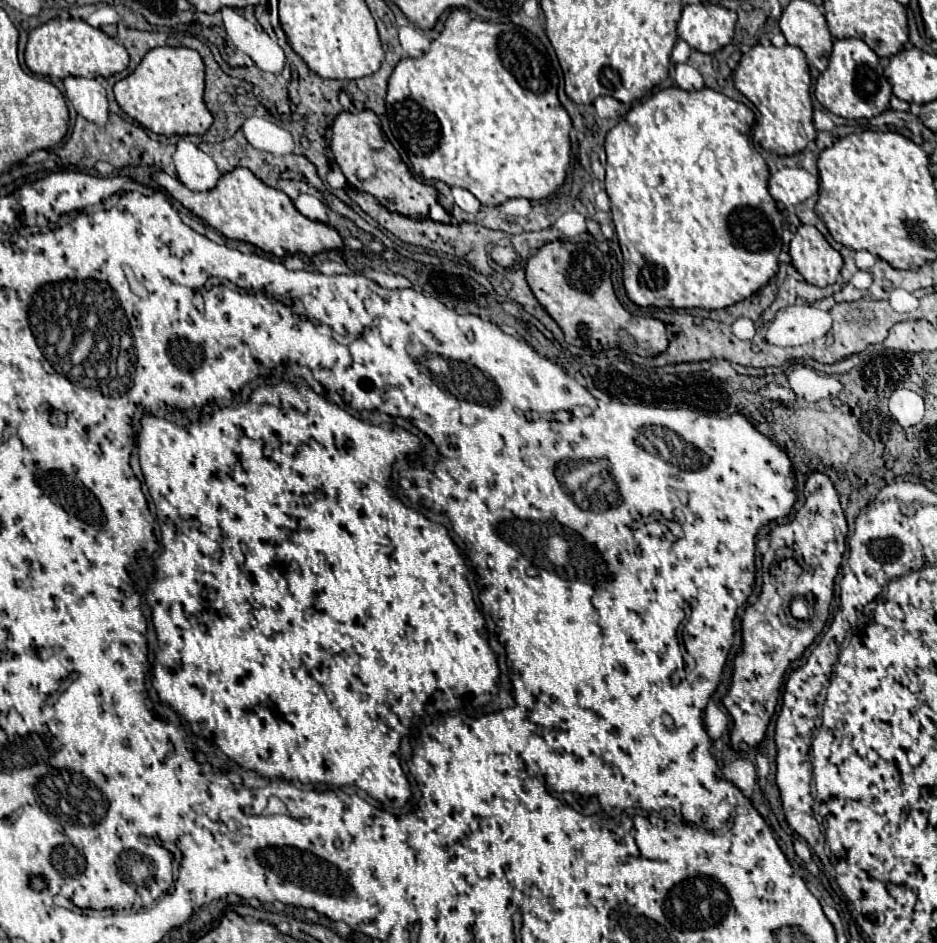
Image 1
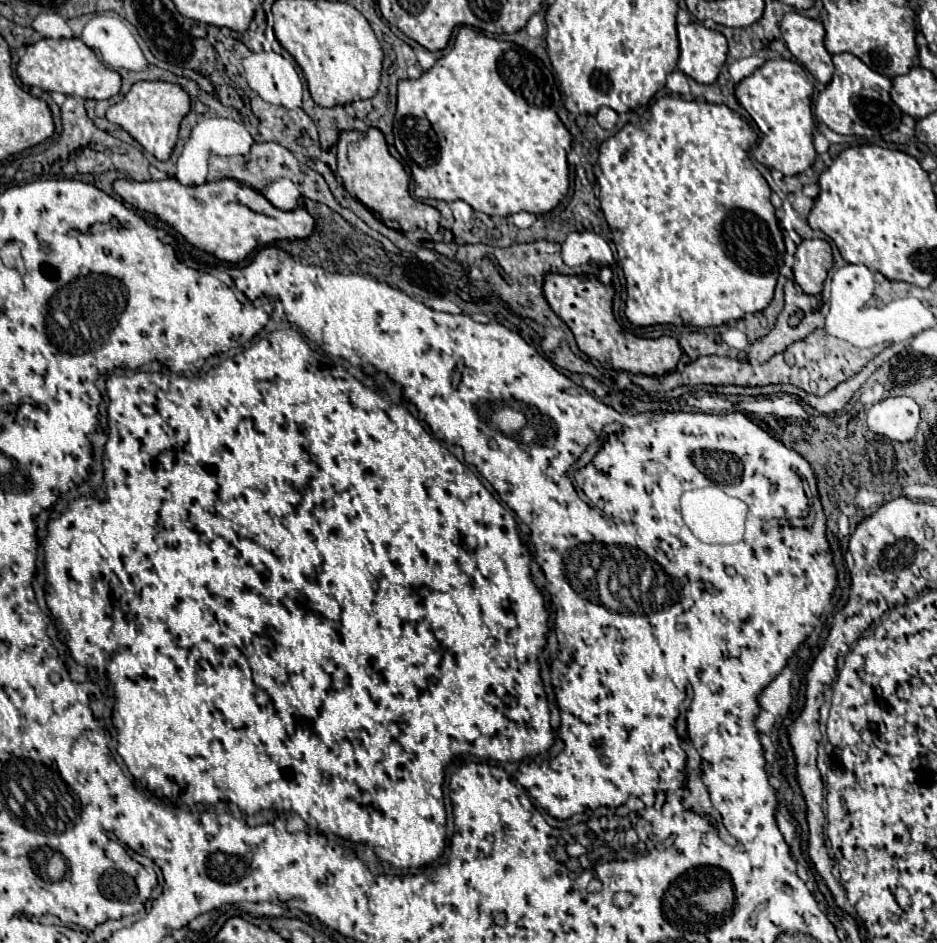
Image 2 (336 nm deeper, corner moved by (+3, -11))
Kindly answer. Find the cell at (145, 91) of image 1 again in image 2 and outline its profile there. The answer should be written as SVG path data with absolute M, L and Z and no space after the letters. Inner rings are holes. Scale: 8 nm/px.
M146 80L146 82L136 82L120 102L110 106L106 118L122 126L158 160L168 160L174 144L178 142L180 122L188 112L190 112L190 96L180 84L164 80Z

